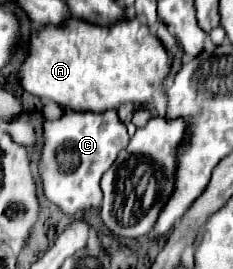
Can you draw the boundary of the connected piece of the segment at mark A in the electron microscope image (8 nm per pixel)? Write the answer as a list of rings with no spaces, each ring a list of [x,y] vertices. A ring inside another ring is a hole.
[[[71,18],[67,26],[49,26],[33,34],[19,82],[23,90],[41,100],[53,100],[63,108],[105,112],[125,102],[147,104],[153,92],[165,90],[163,82],[171,64],[169,50],[137,18],[121,20],[109,28]]]

